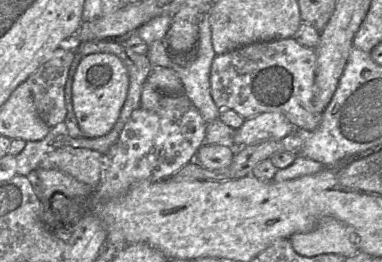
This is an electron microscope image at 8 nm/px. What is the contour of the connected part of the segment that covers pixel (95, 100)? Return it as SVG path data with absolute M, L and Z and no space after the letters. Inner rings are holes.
M94 53L83 57L74 74L72 102L84 138L102 137L112 130L126 100L128 88L128 72L119 57L110 53Z

